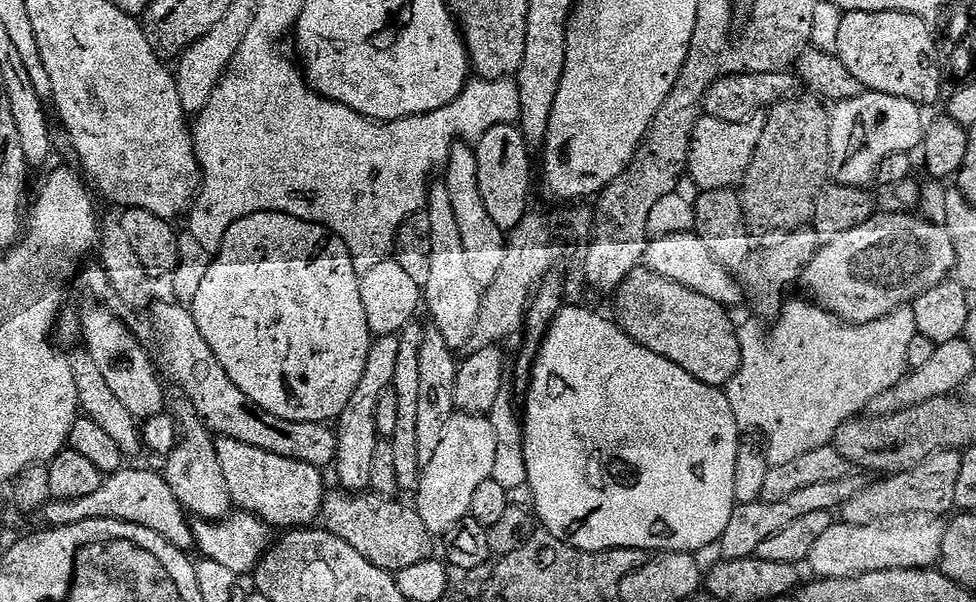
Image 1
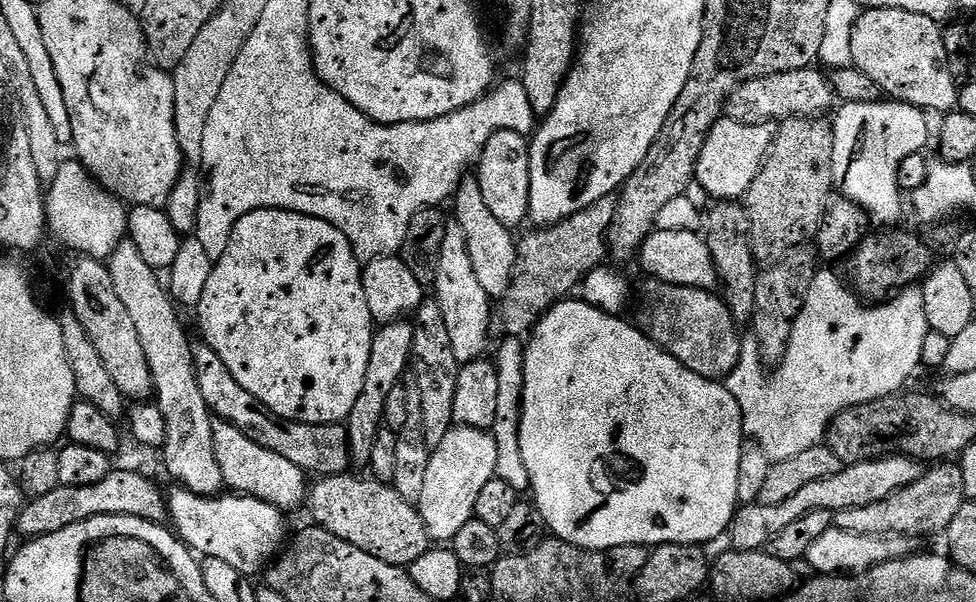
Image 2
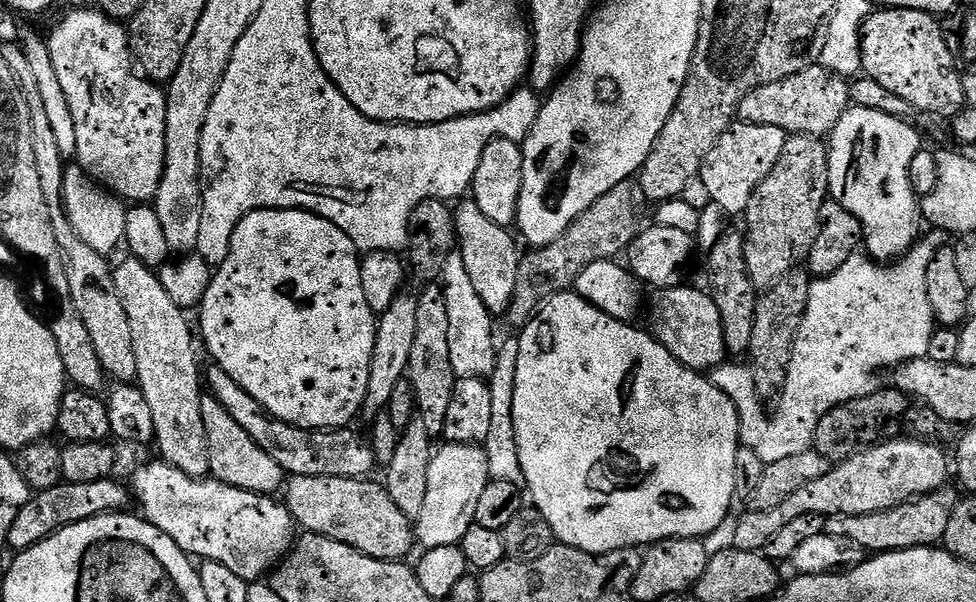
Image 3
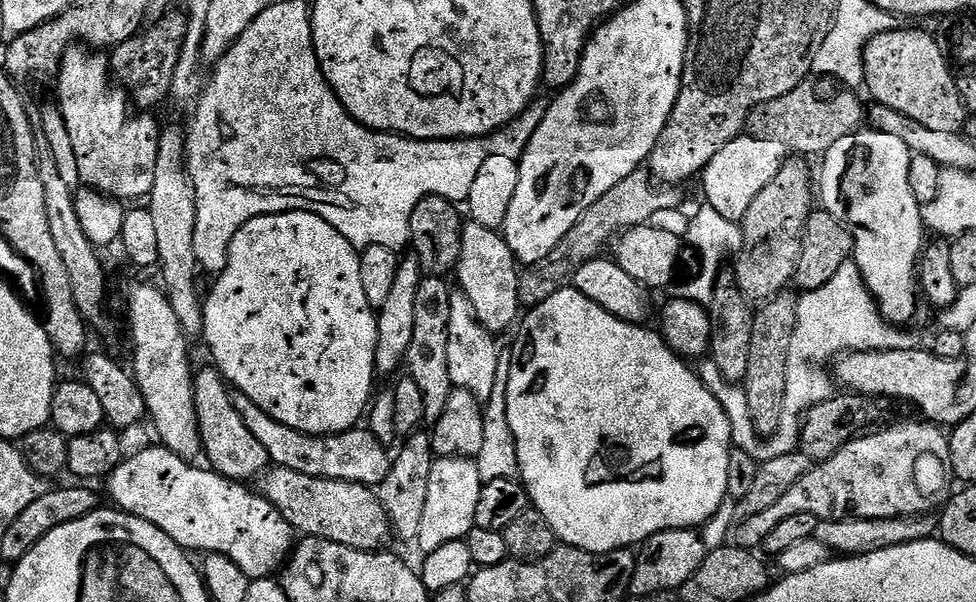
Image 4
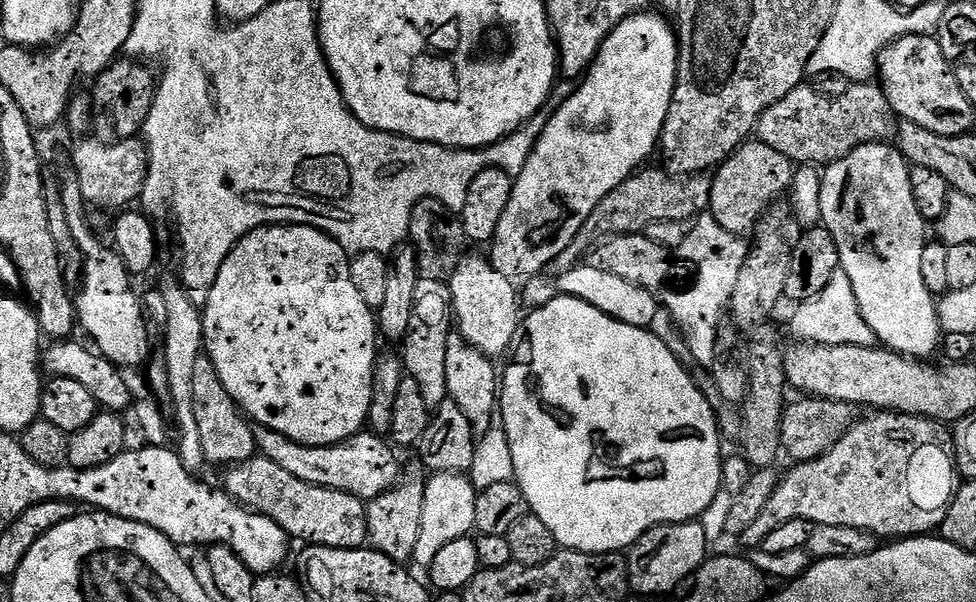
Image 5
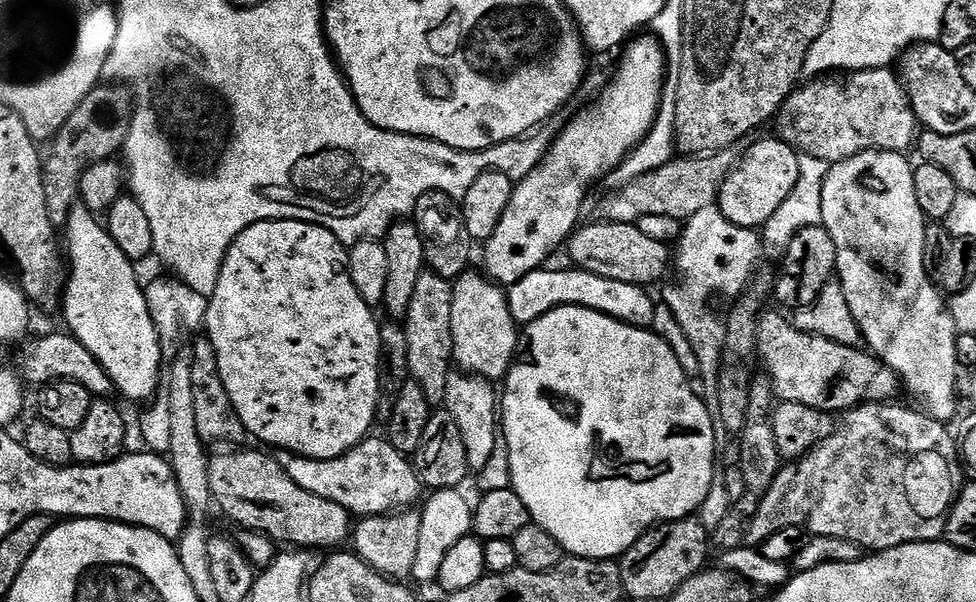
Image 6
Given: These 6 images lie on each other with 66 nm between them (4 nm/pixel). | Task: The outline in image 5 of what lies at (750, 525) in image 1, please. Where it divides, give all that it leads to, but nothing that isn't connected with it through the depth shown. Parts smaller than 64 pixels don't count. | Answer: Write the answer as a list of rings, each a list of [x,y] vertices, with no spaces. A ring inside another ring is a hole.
[[[876,414],[873,420],[861,419],[855,428],[852,428],[840,439],[837,444],[825,456],[819,456],[817,460],[811,460],[808,464],[796,464],[793,472],[788,477],[781,479],[778,484],[778,491],[772,501],[758,514],[758,522],[750,526],[742,537],[742,543],[748,550],[756,550],[763,545],[764,539],[777,528],[779,524],[785,524],[792,517],[803,518],[809,525],[823,526],[826,528],[854,528],[861,532],[867,532],[877,538],[892,536],[888,538],[924,538],[935,533],[943,524],[948,508],[952,504],[952,498],[958,487],[958,469],[954,459],[953,449],[950,447],[950,436],[943,432],[941,425],[935,420],[927,420],[924,416],[905,416],[903,414]]]

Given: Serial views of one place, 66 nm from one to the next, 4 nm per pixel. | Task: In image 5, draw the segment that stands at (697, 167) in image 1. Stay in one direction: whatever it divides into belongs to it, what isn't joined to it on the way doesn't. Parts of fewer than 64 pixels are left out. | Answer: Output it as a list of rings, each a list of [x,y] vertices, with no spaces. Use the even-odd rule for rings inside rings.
[[[745,142],[715,169],[711,177],[712,193],[708,208],[718,225],[743,237],[760,223],[761,216],[777,203],[784,191],[794,184],[794,165],[778,150],[759,142]]]

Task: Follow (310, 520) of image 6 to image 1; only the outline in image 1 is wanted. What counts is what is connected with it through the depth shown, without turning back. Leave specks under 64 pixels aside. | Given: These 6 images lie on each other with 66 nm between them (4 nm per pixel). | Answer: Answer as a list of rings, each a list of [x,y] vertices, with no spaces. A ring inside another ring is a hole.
[[[377,494],[329,495],[322,509],[322,524],[327,531],[334,533],[342,542],[350,542],[362,558],[374,562],[382,570],[398,573],[406,566],[429,559],[433,555],[433,533],[426,530],[415,507],[399,504],[396,498]]]

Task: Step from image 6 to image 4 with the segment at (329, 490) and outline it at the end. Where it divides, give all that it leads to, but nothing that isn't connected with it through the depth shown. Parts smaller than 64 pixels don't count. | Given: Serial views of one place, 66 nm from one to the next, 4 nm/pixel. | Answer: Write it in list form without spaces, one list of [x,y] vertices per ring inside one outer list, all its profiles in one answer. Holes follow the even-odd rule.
[[[235,397],[236,412],[242,418],[246,430],[266,446],[269,461],[277,468],[289,468],[298,474],[306,474],[323,480],[341,480],[351,484],[379,486],[386,478],[390,452],[378,443],[368,430],[341,432],[338,436],[305,436],[290,426],[282,426],[271,420],[250,398]]]

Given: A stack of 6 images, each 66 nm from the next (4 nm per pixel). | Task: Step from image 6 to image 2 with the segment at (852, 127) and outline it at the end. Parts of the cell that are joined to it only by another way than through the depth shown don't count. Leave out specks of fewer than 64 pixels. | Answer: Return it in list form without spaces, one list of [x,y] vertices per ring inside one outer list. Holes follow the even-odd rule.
[[[815,67],[759,76],[745,84],[739,84],[724,101],[723,115],[734,124],[761,126],[767,120],[783,122],[808,116],[820,116],[834,101],[832,85]]]

